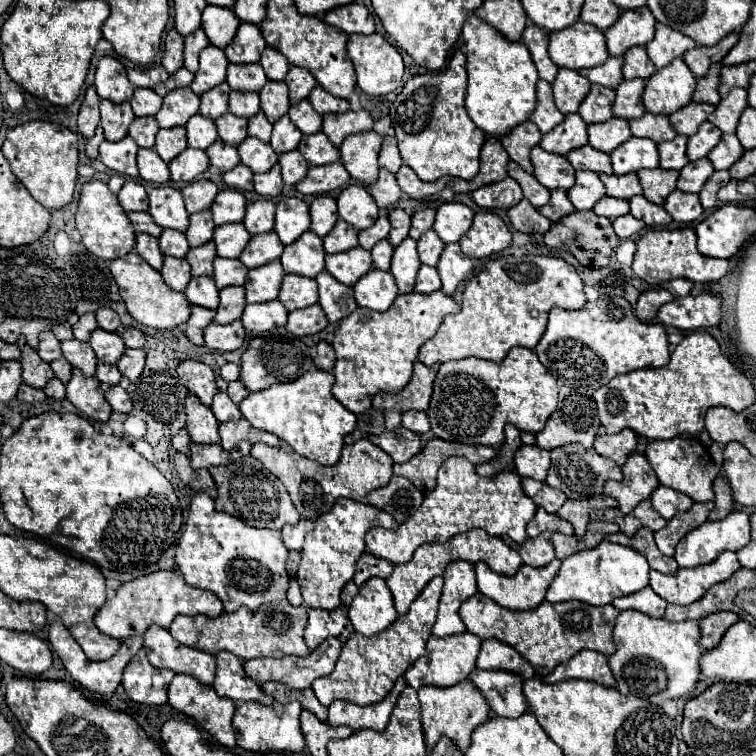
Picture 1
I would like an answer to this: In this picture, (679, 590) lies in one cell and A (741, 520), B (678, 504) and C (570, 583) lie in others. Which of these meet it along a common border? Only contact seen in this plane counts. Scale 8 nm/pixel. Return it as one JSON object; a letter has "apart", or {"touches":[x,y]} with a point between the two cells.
{"A":{"touches":[708,562]},"B":"apart","C":{"touches":[649,577]}}

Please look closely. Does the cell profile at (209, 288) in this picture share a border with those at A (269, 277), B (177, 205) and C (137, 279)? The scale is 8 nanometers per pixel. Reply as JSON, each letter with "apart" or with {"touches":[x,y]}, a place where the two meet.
{"A":"apart","B":"apart","C":{"touches":[187,299]}}

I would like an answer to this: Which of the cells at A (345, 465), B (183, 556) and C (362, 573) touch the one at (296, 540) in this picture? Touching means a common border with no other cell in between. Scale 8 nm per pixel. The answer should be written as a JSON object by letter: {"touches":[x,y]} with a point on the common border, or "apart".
{"A":{"touches":[308,518]},"B":{"touches":[282,541]},"C":"apart"}

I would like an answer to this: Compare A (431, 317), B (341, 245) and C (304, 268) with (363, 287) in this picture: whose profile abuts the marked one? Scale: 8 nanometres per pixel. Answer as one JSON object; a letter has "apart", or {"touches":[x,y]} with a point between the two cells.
{"A":{"touches":[377,310]},"B":"apart","C":"apart"}

